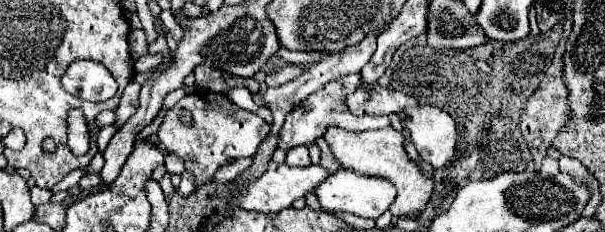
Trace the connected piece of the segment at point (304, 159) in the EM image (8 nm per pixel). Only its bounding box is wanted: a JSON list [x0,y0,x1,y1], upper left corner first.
[286,146,310,166]

